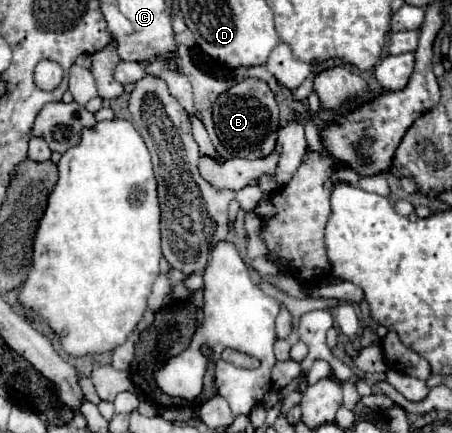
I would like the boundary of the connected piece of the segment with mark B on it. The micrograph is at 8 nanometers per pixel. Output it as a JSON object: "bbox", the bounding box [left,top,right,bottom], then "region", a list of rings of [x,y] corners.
{"bbox":[214,79,280,159],"region":[[[244,79],[242,83],[224,91],[214,105],[214,123],[218,139],[234,157],[256,159],[272,153],[280,125],[278,125],[278,105],[266,81]]]}

